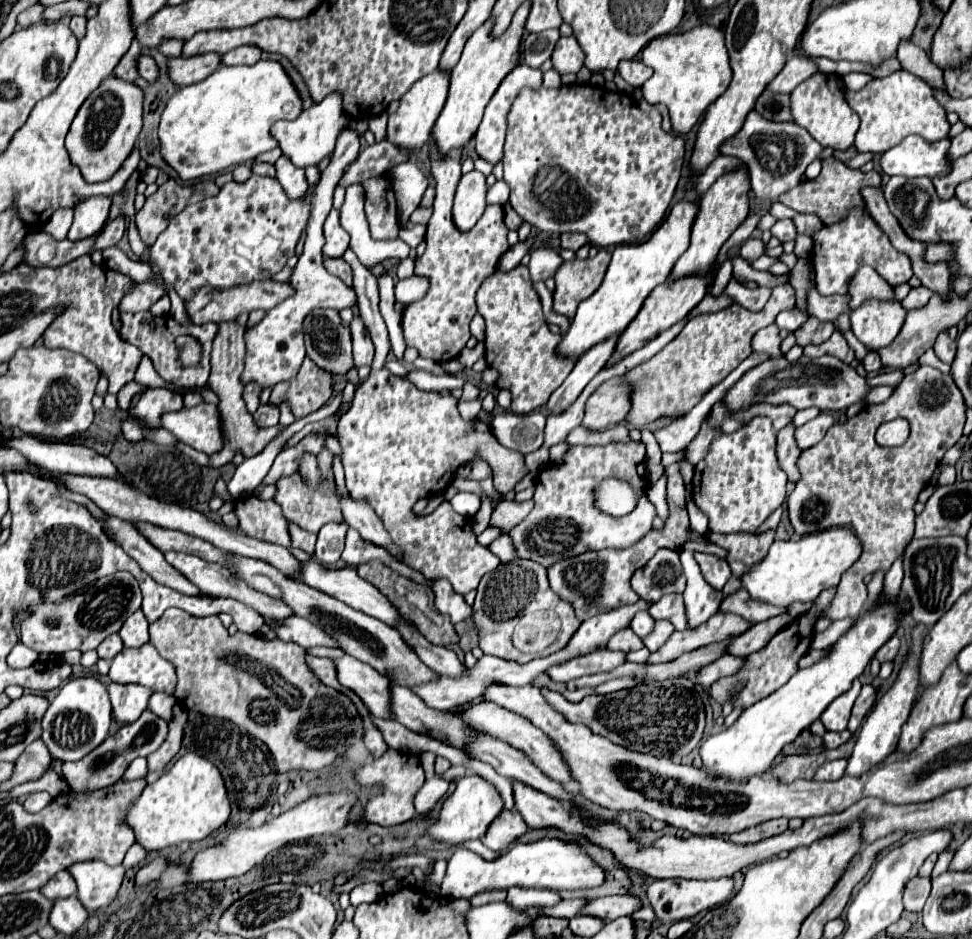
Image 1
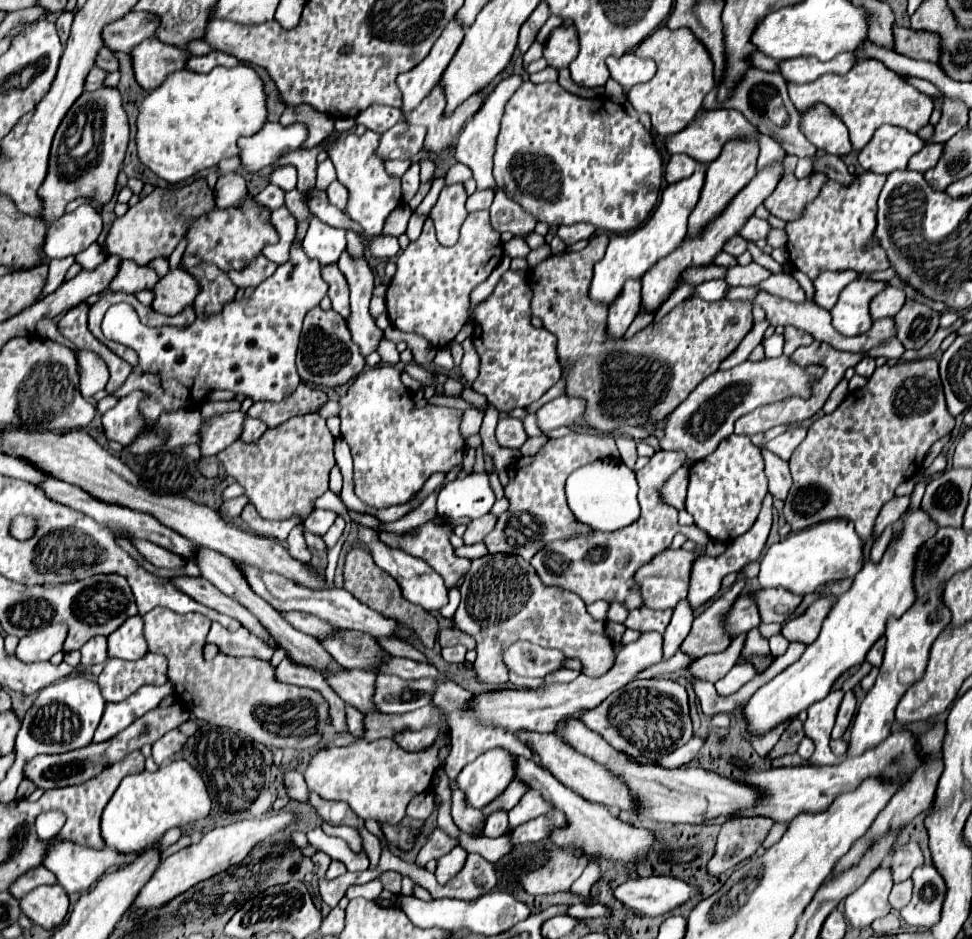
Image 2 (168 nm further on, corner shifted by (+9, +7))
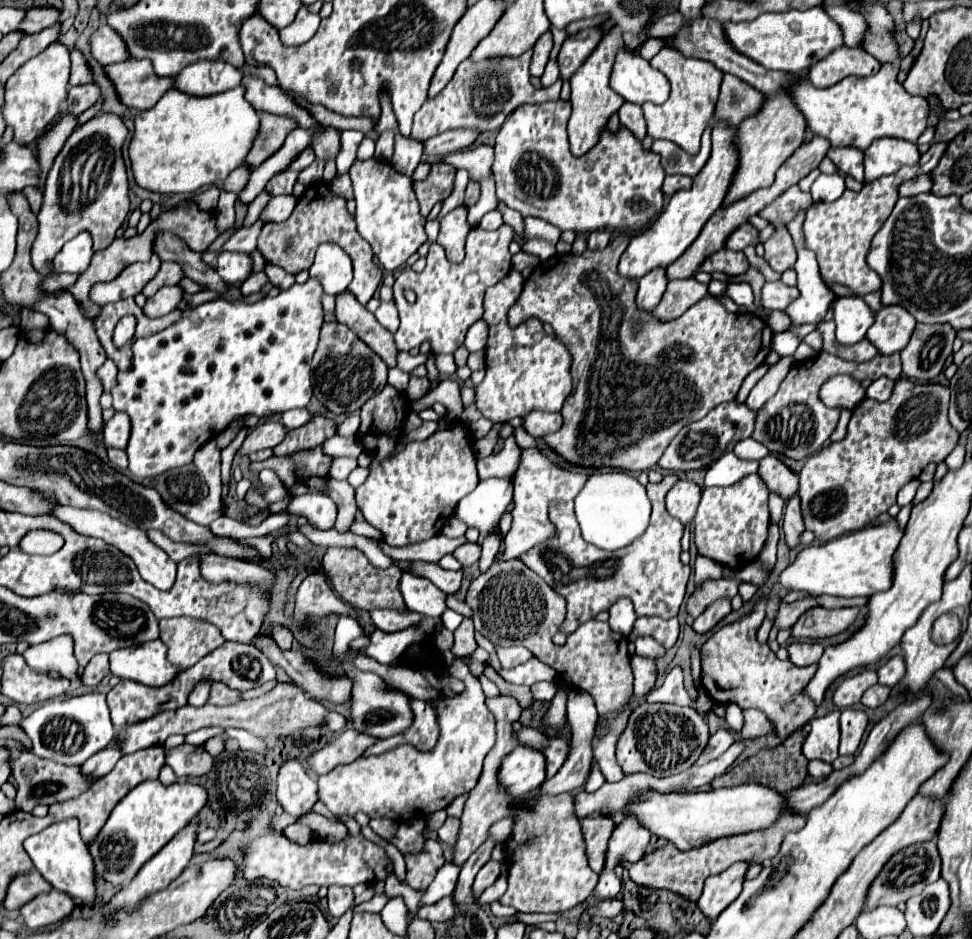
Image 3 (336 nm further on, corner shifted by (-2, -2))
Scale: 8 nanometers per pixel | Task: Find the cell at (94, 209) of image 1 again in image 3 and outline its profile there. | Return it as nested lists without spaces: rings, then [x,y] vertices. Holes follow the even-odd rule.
[[[79,233],[73,241],[67,241],[53,261],[55,273],[83,273],[93,257],[89,233]]]

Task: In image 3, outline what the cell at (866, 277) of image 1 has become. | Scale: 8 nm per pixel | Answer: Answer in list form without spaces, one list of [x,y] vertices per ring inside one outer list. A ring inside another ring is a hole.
[[[799,211],[793,217],[793,221],[789,221],[787,225],[797,249],[795,273],[799,281],[799,297],[785,307],[785,313],[789,315],[793,325],[819,323],[829,311],[829,301],[833,301],[835,297],[819,275],[819,267],[815,265],[813,251],[805,247],[805,237],[801,229],[803,221],[805,221],[805,211]]]

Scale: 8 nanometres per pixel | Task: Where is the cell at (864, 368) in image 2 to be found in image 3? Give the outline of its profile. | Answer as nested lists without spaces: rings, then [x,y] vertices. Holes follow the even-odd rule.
[[[881,377],[881,379],[877,379],[877,381],[873,381],[873,383],[869,385],[867,397],[871,397],[871,399],[883,403],[883,401],[887,401],[887,399],[891,397],[893,385],[895,385],[895,381],[889,381],[887,377]]]

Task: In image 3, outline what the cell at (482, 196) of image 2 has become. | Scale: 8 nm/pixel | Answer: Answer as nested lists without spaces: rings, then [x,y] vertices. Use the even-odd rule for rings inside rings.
[[[489,211],[483,219],[481,219],[481,223],[479,223],[479,227],[483,227],[485,231],[495,231],[495,229],[499,229],[503,225],[503,217],[501,217],[501,211]]]

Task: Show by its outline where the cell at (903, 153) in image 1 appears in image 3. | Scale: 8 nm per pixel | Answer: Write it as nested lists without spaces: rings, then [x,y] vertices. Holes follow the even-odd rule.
[[[875,139],[865,151],[865,181],[885,177],[895,173],[903,165],[915,165],[919,161],[919,151],[915,143],[901,139]]]

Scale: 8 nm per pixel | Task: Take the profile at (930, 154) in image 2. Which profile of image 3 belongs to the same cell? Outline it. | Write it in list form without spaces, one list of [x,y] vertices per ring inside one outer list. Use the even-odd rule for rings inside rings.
[[[921,175],[921,177],[915,177],[911,181],[905,181],[901,187],[899,187],[899,197],[913,197],[913,195],[919,195],[919,193],[929,193],[931,191],[931,181],[929,181],[929,175]]]

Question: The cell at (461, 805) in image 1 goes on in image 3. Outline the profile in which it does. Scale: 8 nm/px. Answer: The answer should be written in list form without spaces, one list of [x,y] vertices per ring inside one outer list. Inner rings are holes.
[[[519,745],[503,759],[499,769],[499,785],[509,795],[529,793],[545,781],[545,755],[539,749]]]

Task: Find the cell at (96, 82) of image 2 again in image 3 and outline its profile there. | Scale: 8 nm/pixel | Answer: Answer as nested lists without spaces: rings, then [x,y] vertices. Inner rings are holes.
[[[93,83],[71,87],[67,93],[67,111],[77,117],[83,111],[87,111],[89,107],[93,107],[97,103],[97,99],[99,99],[99,87]]]

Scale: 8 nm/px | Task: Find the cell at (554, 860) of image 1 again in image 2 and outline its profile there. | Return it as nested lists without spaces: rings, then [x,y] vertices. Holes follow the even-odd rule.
[[[456,846],[452,852],[442,856],[438,860],[438,868],[436,868],[438,884],[446,884],[448,880],[452,880],[462,870],[464,862],[466,862],[466,850],[460,846]]]

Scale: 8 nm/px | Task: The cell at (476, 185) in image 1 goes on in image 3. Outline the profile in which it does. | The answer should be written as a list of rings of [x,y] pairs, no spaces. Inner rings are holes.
[[[457,207],[449,215],[445,215],[439,223],[437,243],[445,249],[445,255],[451,263],[461,263],[465,255],[465,237],[469,233],[467,209]]]

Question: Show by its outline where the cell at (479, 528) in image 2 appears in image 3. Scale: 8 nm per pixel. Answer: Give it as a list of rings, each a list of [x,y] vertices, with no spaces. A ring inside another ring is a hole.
[[[465,543],[461,547],[457,547],[453,551],[453,557],[463,565],[463,567],[469,567],[469,565],[475,565],[479,561],[479,555],[481,555],[481,547],[477,543]]]

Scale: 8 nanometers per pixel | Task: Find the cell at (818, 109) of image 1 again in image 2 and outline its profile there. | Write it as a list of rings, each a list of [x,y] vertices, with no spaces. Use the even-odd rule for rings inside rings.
[[[814,104],[806,112],[800,112],[800,128],[804,136],[826,154],[844,156],[852,150],[846,124],[836,112],[830,112],[826,104]]]

